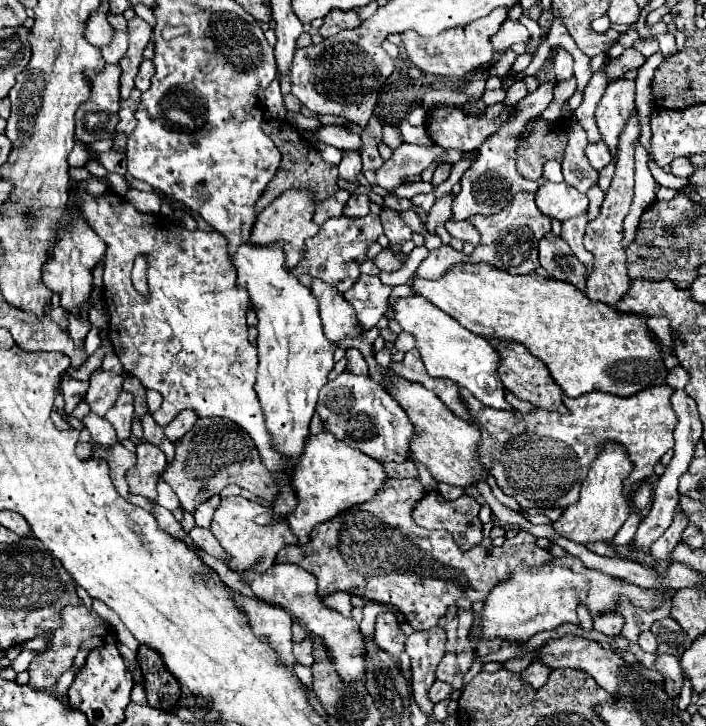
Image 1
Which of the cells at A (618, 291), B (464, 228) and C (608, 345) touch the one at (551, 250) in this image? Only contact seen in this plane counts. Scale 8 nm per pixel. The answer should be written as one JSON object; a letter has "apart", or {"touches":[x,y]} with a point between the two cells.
{"A":{"touches":[587,282]},"B":"apart","C":{"touches":[567,282]}}

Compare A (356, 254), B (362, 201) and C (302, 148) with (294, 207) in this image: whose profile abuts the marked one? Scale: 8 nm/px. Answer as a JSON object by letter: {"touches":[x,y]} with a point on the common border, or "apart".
{"A":{"touches":[304,247]},"B":"apart","C":{"touches":[287,191]}}

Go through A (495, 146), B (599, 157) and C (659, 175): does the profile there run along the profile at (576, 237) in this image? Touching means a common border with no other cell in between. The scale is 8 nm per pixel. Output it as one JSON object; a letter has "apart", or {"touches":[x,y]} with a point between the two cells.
{"A":"apart","B":"apart","C":"apart"}

